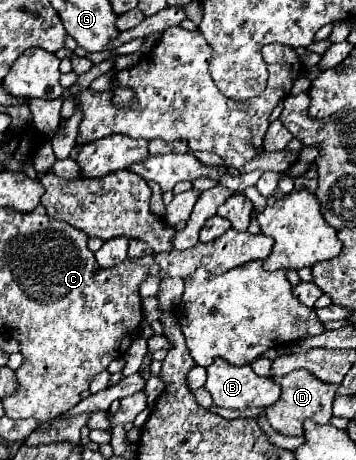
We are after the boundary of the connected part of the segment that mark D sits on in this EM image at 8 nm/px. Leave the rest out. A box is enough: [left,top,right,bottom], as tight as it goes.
[266,370,338,436]

